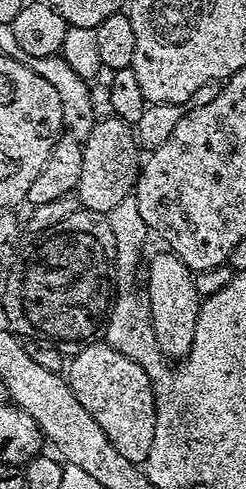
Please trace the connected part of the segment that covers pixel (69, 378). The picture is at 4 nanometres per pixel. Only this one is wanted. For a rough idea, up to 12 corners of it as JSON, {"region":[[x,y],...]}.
{"region":[[106,342],[70,357],[67,385],[129,462],[153,446],[151,373]]}

